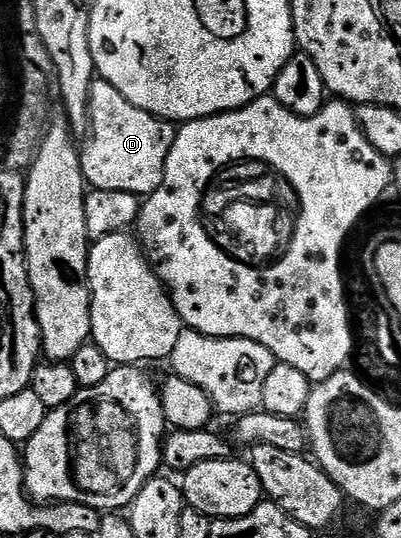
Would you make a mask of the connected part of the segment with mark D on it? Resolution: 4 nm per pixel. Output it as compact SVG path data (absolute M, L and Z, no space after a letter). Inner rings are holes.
M100 76L94 77L89 101L89 143L80 151L86 183L95 190L131 192L138 196L155 193L159 184L163 184L167 156L177 131L174 123L143 112L143 108L135 108L115 84L104 82Z

